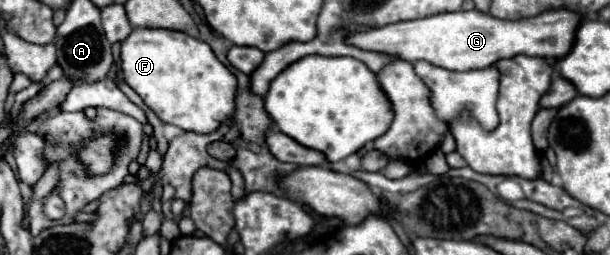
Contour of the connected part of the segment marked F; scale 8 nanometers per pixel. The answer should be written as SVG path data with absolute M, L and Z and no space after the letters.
M150 27L132 29L132 33L120 45L120 67L122 67L122 79L142 97L142 101L160 117L162 123L176 125L184 131L210 133L218 129L222 119L234 113L236 77L216 59L208 43L194 39L182 31L150 29Z

